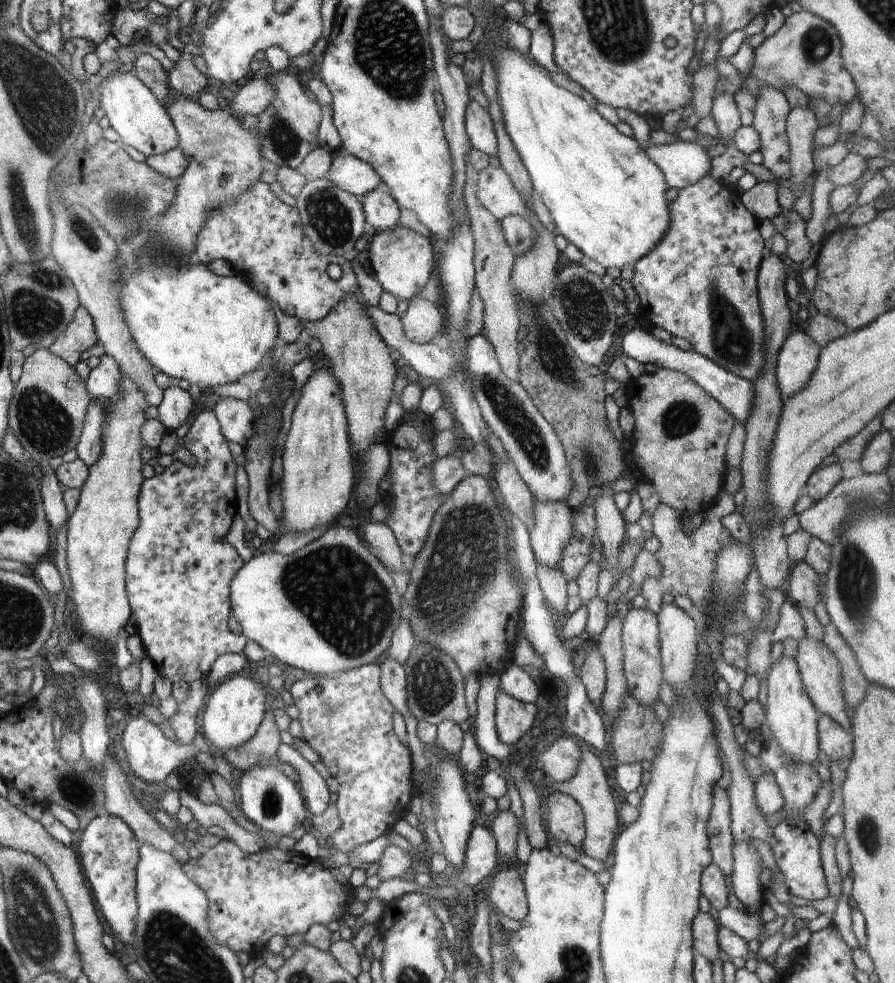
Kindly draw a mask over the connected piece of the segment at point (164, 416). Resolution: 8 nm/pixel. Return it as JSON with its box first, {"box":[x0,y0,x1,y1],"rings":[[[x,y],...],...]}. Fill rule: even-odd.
{"box":[157,384,192,432],"rings":[[[178,384],[163,391],[162,402],[157,406],[159,418],[157,418],[168,430],[174,432],[182,424],[186,423],[192,412],[192,397]]]}

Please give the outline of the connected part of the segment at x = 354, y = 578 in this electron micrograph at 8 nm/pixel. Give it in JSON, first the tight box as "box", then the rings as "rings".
{"box":[231,524,404,675],"rings":[[[337,524],[326,529],[318,539],[314,539],[292,554],[281,555],[276,551],[271,551],[252,557],[250,561],[244,563],[244,566],[236,573],[231,582],[232,619],[236,629],[242,632],[246,638],[258,642],[273,660],[278,663],[289,664],[294,668],[302,668],[306,673],[312,675],[341,675],[343,672],[352,671],[362,665],[376,665],[382,662],[388,656],[391,638],[403,618],[404,602],[403,597],[400,598],[400,594],[396,592],[396,586],[394,586],[394,580],[392,580],[390,572],[372,553],[368,552],[367,546],[366,548],[362,546],[362,542],[360,532],[356,536],[356,532],[350,527]]]}

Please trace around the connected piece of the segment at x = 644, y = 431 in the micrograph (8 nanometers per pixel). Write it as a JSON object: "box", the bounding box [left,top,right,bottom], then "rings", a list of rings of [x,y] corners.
{"box":[624,369,736,518],"rings":[[[660,369],[657,373],[644,373],[637,379],[631,378],[626,385],[624,385],[624,388],[626,389],[628,408],[633,412],[635,418],[635,429],[633,430],[633,435],[631,437],[632,446],[628,454],[636,456],[638,462],[641,464],[641,466],[638,466],[640,476],[644,475],[645,479],[656,488],[662,503],[681,512],[683,517],[687,518],[695,514],[704,515],[713,504],[717,492],[724,488],[723,480],[728,469],[726,461],[726,444],[728,444],[728,437],[736,423],[735,418],[713,396],[704,392],[704,389],[700,388],[694,380],[680,371]]]}

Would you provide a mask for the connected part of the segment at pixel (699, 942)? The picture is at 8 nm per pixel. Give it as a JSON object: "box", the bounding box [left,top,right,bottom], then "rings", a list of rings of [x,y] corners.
{"box":[692,911,723,964],"rings":[[[698,911],[692,921],[693,948],[711,964],[716,958],[723,957],[718,944],[718,922],[705,912]]]}

